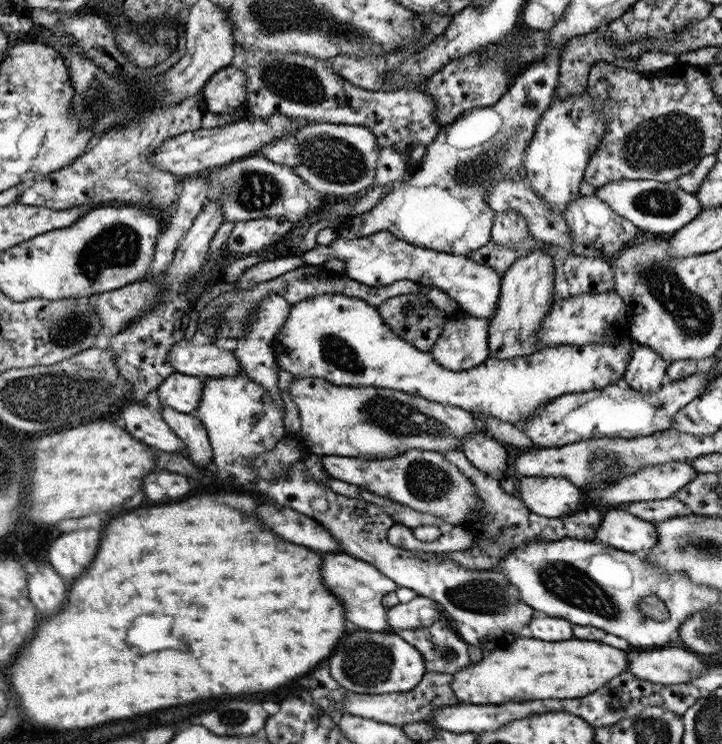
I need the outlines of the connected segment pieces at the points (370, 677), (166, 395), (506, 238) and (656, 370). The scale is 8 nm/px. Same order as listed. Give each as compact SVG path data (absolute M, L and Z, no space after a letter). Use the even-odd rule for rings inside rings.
M352 632L338 640L328 660L332 678L350 693L380 695L413 690L427 674L423 655L400 635L391 632ZM342 656L342 664L340 664Z
M174 372L160 383L156 391L163 404L180 413L191 414L200 403L203 390L204 381L199 377Z
M515 213L496 214L491 231L491 242L504 247L520 245L528 236L528 224Z
M639 345L634 347L623 380L638 392L652 393L662 386L669 362L664 361L652 347Z

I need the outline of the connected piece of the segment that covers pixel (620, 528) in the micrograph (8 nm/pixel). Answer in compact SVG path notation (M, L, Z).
M609 507L598 526L598 543L606 543L618 550L641 555L658 544L656 525L626 512L624 507Z

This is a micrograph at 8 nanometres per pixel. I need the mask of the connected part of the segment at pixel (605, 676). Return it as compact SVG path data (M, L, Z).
M520 637L514 639L508 648L486 654L480 662L471 663L453 675L450 689L462 703L504 704L546 698L582 698L602 688L610 678L618 676L626 668L626 654L622 650L578 638L544 642Z

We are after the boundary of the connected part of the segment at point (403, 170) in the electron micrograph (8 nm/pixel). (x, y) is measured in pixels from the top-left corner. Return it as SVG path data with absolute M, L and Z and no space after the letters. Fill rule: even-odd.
M380 148L375 182L371 188L392 185L394 182L407 177L411 171L407 169L406 160L410 153L392 148Z

